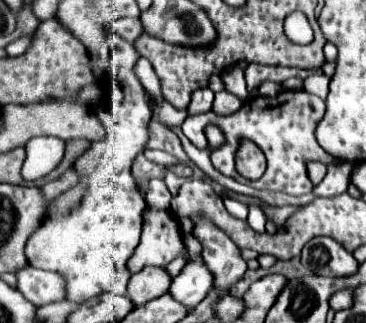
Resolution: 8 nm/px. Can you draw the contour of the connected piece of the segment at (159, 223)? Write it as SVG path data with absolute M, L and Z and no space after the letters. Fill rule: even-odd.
M145 208L143 238L133 256L127 260L129 272L137 274L145 266L163 266L179 256L191 262L179 228L179 220L171 210Z

